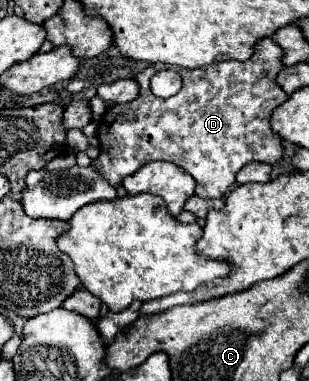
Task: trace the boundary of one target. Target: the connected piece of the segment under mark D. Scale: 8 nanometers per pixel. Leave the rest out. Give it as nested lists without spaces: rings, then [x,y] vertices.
[[[262,38],[254,44],[254,54],[246,62],[238,62],[238,60],[214,62],[198,70],[176,68],[184,84],[182,90],[170,98],[158,98],[150,92],[150,78],[162,70],[162,64],[148,66],[144,72],[134,76],[134,80],[140,84],[138,98],[128,104],[116,104],[108,108],[108,112],[104,114],[98,126],[100,154],[98,158],[92,160],[92,166],[108,184],[118,186],[126,176],[130,176],[144,164],[152,160],[166,160],[184,168],[190,176],[194,176],[198,184],[196,194],[200,198],[210,198],[210,200],[222,198],[224,192],[236,182],[236,174],[242,166],[250,162],[276,164],[284,156],[282,138],[270,126],[272,108],[276,108],[278,104],[282,104],[282,100],[286,100],[286,92],[282,92],[278,84],[274,84],[274,76],[282,66],[284,66],[282,50],[274,44],[272,38]]]

